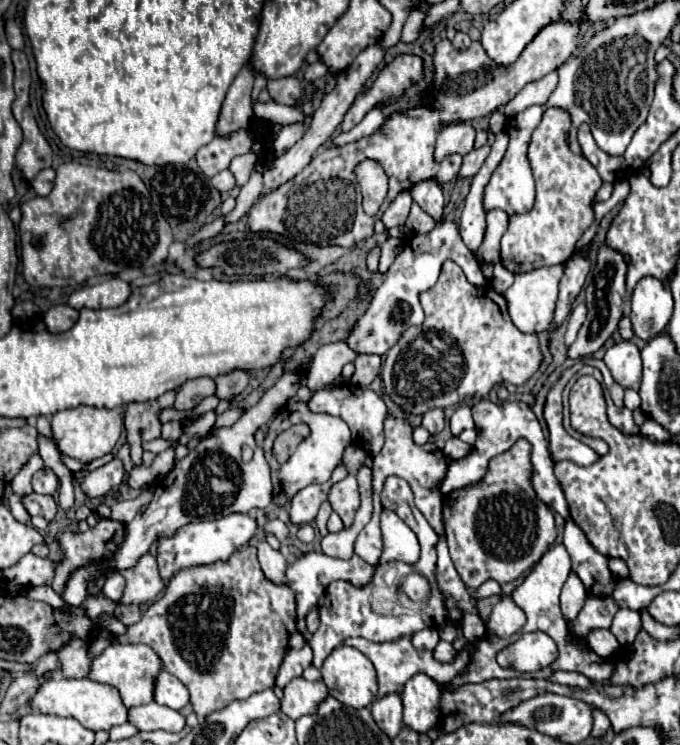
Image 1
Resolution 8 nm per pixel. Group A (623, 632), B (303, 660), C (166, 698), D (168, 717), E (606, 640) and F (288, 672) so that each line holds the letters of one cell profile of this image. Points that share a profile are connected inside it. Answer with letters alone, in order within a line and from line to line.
A
B F
C
D
E

